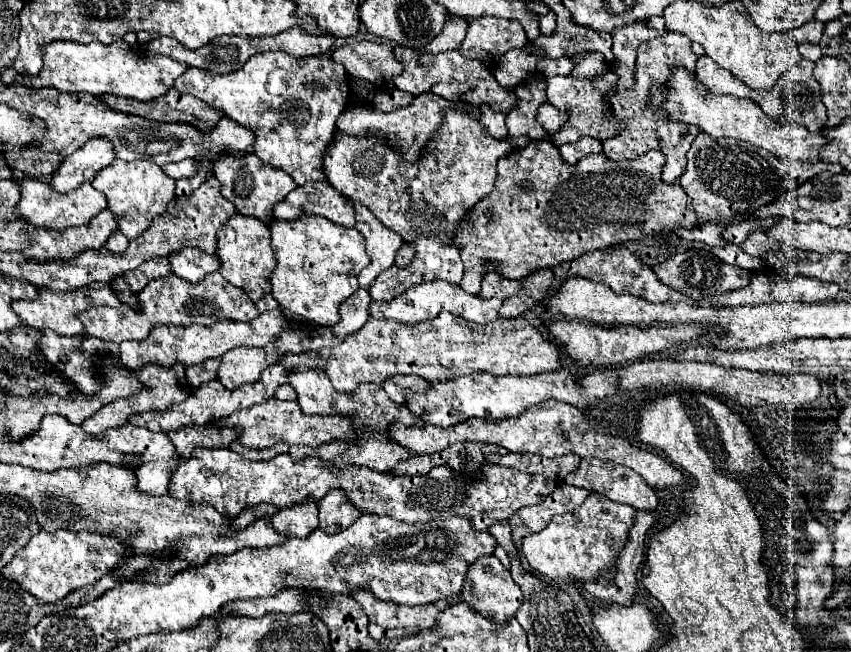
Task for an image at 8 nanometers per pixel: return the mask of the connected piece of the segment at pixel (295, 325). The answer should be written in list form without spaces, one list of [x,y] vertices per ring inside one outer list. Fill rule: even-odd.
[[[274,309],[260,313],[254,321],[216,321],[210,327],[192,325],[192,327],[174,327],[174,325],[158,325],[150,331],[150,337],[146,341],[124,341],[120,343],[120,361],[128,369],[138,369],[148,363],[184,363],[184,365],[196,365],[210,357],[222,357],[226,351],[234,347],[262,347],[270,341],[278,339],[278,333],[282,329],[304,329],[306,323],[296,319],[292,313],[286,313],[284,309]]]

